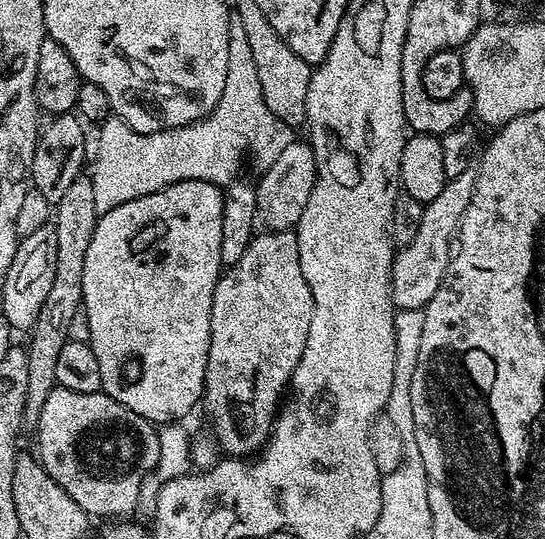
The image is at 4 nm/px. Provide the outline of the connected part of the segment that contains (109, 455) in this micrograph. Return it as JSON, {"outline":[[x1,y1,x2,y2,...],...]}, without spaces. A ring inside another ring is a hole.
{"outline":[[56,385,41,408,37,457,89,516,123,520,140,509,145,476,158,464,159,431,105,393,73,392]]}

